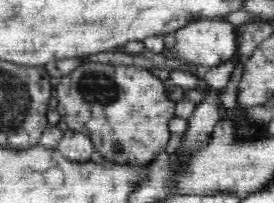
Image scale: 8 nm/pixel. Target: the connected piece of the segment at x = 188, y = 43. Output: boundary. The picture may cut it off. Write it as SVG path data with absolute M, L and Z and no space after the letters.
M224 19L196 21L175 33L174 53L190 64L216 67L237 56L237 27Z

